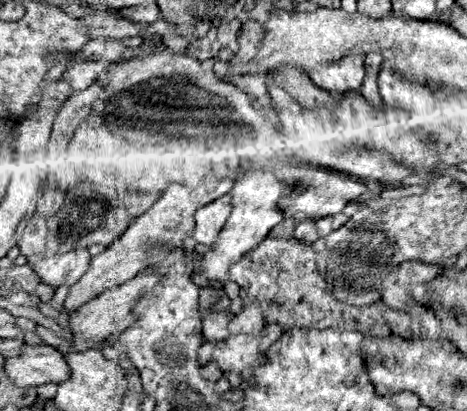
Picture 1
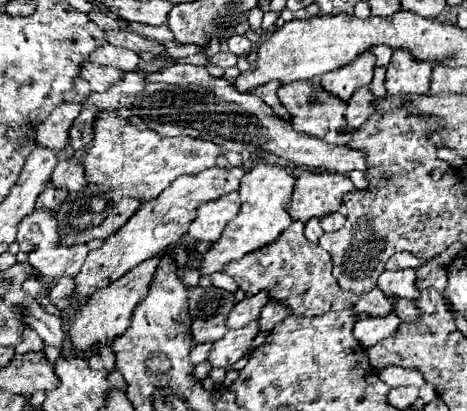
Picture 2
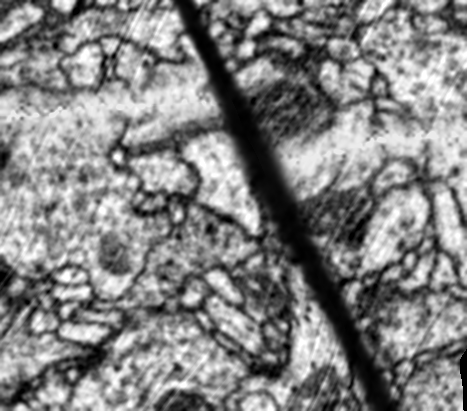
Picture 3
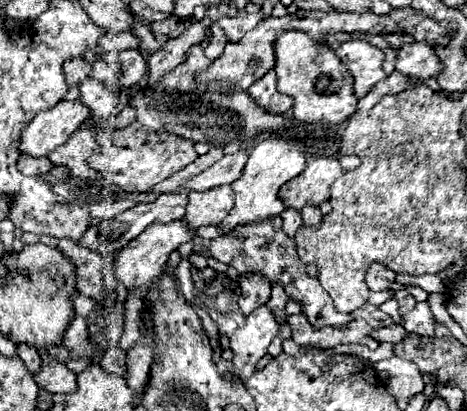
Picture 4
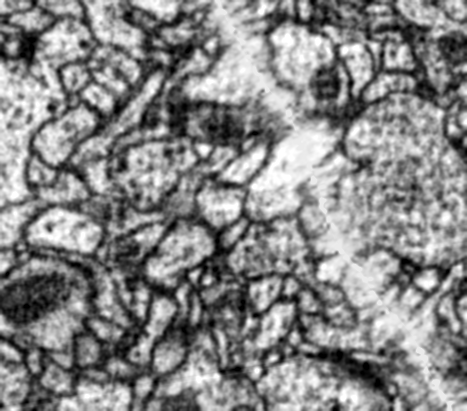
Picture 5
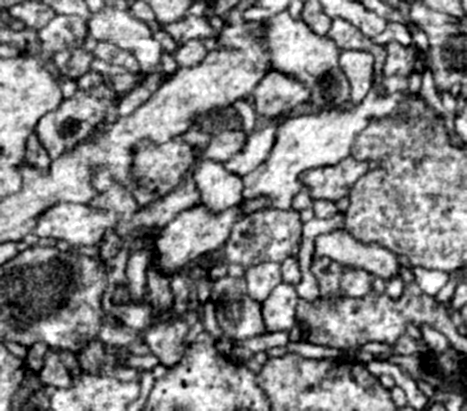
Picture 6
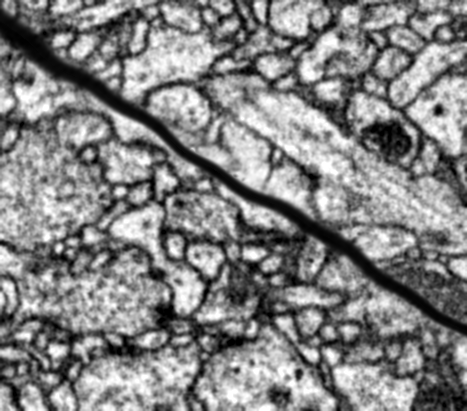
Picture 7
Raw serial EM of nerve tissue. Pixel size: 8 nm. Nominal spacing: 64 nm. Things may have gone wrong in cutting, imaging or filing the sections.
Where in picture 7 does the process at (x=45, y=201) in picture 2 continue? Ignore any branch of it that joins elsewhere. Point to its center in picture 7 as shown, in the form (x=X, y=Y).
(x=428, y=156)

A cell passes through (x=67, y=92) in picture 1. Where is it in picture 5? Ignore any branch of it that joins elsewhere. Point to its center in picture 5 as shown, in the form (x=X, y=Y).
(x=75, y=76)

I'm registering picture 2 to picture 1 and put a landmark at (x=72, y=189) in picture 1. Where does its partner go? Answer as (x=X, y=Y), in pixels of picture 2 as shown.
(x=73, y=192)

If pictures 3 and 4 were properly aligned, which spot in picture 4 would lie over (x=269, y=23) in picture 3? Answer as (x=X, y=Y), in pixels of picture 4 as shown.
(x=194, y=22)

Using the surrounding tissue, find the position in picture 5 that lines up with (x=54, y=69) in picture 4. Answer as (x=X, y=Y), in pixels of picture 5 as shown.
(x=56, y=82)

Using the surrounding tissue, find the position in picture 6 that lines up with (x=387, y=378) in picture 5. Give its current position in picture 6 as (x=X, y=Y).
(x=383, y=373)

